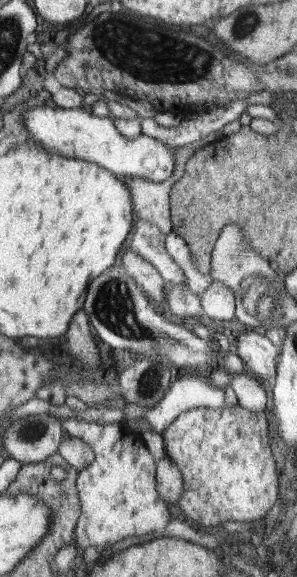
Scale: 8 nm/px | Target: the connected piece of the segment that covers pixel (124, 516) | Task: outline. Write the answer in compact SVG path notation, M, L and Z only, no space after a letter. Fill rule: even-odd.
M74 417L62 418L61 424L64 431L73 437L83 439L93 450L95 457L86 469L79 471L76 478L81 514L75 527L74 543L80 545L83 552L89 547L107 547L128 537L148 535L152 531L164 531L173 517L182 517L160 497L156 487L156 461L138 433L131 431L122 423L102 425L94 421L78 421Z

